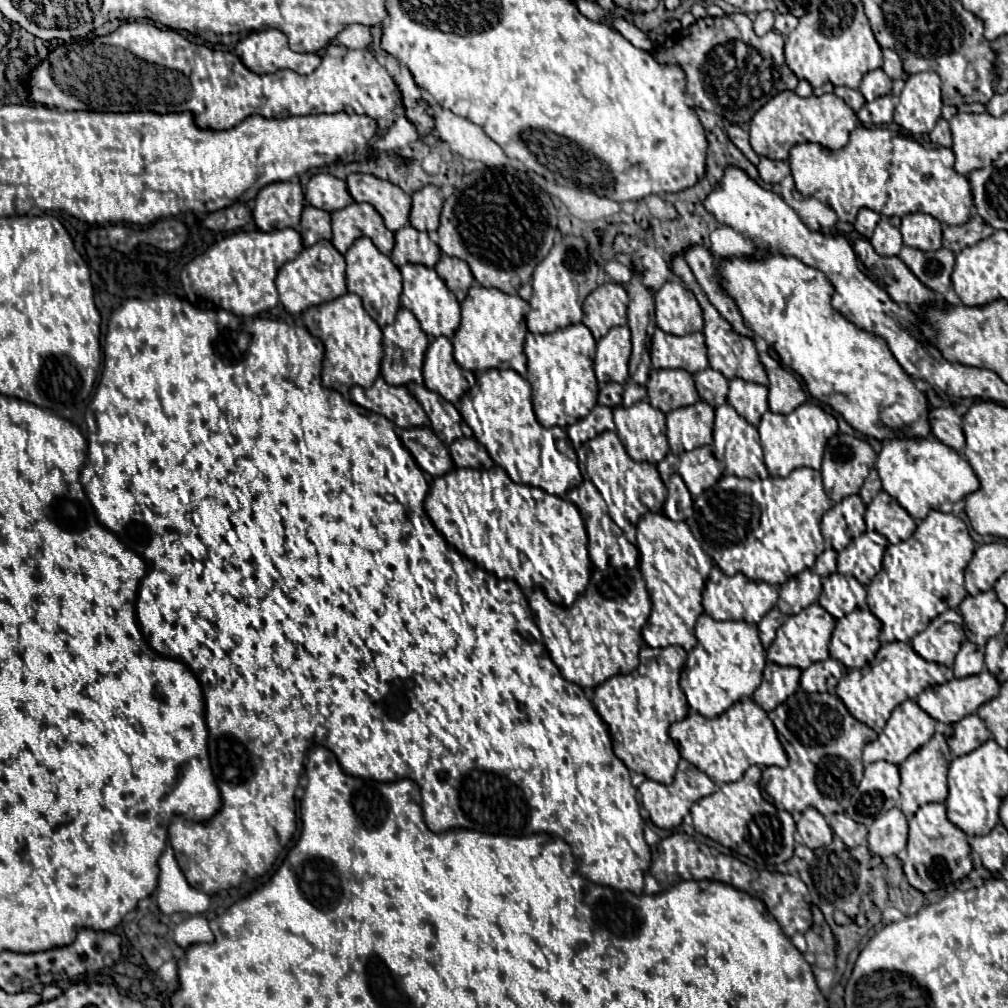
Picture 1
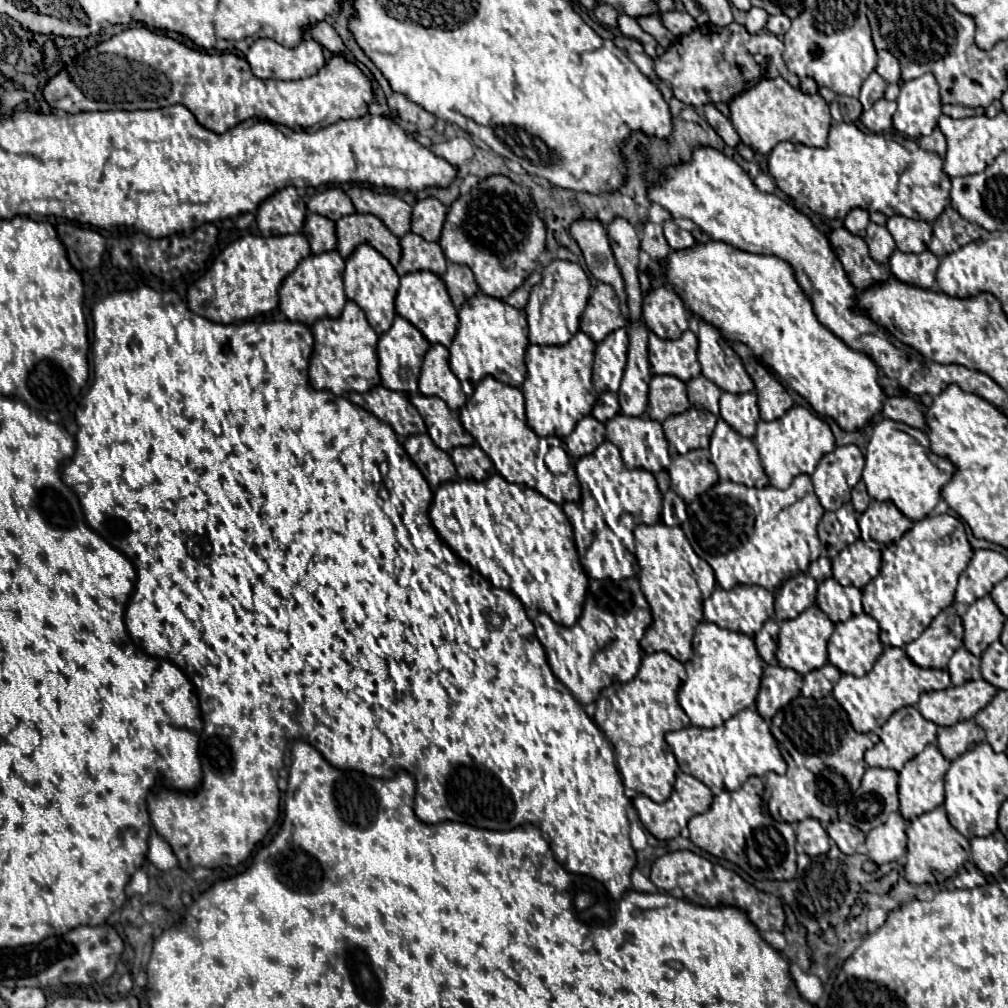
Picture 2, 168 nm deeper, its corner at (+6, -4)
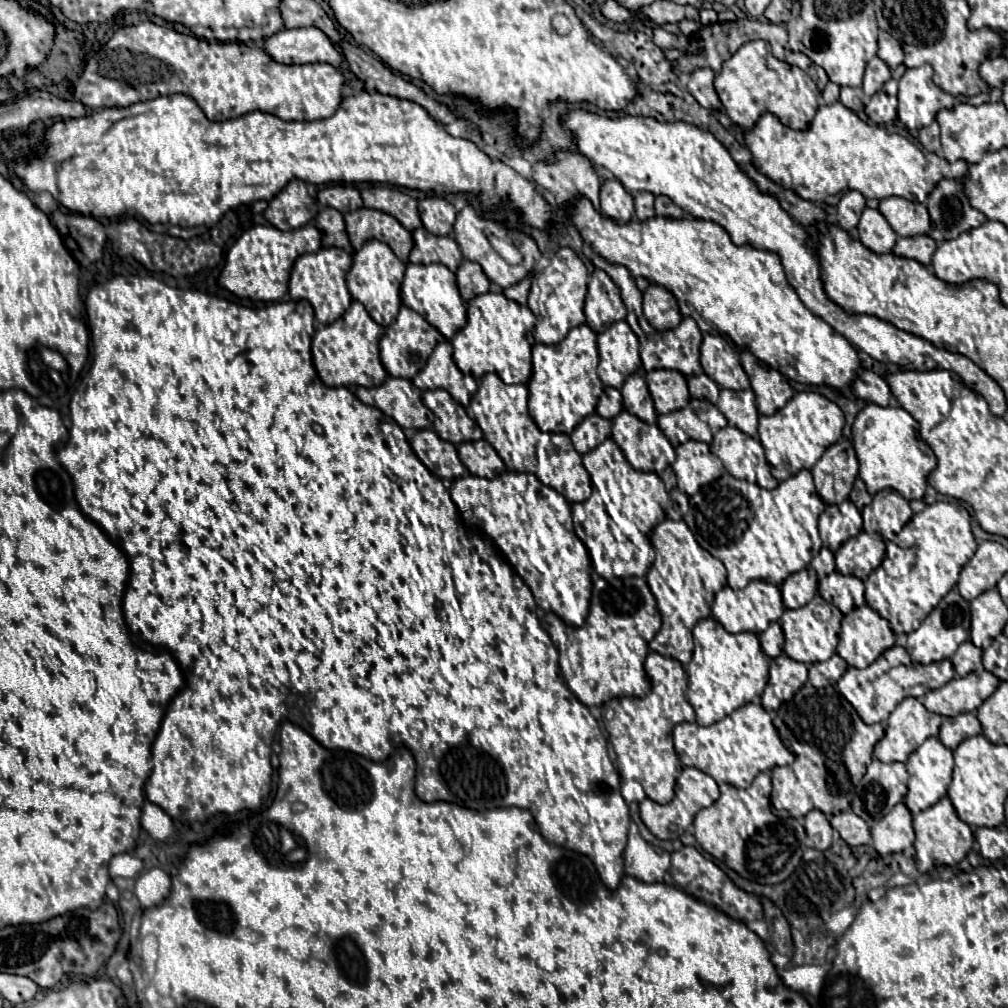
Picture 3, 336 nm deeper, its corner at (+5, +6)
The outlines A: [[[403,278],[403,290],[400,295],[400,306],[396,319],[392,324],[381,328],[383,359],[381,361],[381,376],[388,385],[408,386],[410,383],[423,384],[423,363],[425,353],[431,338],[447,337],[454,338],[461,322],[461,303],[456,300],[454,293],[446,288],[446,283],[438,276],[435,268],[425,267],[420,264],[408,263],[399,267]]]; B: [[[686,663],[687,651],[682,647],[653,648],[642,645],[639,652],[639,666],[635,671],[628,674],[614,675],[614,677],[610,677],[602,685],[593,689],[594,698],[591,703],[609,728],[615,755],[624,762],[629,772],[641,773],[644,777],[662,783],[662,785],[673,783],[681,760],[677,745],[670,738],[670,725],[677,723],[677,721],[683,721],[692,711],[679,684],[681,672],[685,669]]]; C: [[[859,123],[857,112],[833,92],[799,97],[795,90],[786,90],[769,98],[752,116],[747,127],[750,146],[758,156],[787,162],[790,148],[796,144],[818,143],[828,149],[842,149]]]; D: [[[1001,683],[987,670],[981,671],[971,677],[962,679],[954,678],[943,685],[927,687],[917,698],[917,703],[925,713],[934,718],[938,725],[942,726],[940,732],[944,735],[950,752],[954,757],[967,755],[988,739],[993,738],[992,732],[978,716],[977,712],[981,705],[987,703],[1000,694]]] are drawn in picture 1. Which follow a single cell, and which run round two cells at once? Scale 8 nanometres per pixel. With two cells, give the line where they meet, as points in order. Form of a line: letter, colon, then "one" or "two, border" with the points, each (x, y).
A: two, border (401, 308), (406, 308), (413, 315), (421, 329), (430, 338)
B: one
C: one
D: two, border (976, 714), (968, 714), (960, 720), (941, 725)

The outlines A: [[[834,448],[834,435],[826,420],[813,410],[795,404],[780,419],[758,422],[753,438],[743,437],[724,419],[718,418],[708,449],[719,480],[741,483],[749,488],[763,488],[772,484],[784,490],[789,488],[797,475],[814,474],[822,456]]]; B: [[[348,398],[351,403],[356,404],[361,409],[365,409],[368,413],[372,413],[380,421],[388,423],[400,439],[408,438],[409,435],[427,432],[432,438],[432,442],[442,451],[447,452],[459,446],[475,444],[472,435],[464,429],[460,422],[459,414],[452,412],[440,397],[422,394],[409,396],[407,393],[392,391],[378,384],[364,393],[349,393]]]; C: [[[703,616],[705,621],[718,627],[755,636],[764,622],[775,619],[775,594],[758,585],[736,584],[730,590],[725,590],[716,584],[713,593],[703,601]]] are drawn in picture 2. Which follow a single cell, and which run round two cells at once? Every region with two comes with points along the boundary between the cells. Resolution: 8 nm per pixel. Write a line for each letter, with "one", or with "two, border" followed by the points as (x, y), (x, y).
A: two, border (753, 438), (761, 467), (769, 483)
B: two, border (409, 396), (409, 401), (421, 416), (427, 431)
C: one

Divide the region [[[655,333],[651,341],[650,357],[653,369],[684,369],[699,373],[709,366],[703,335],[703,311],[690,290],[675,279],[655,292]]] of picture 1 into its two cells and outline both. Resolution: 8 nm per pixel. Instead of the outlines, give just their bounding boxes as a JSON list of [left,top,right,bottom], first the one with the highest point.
[[655,279,703,335],[650,328,709,374]]

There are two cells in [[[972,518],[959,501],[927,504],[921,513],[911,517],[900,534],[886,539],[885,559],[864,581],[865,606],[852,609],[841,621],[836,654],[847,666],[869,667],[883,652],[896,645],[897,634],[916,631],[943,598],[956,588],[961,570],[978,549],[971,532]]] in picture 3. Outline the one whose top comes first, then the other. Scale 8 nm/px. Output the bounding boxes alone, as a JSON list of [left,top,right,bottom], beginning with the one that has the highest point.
[[864,501,978,634],[836,604,897,669]]

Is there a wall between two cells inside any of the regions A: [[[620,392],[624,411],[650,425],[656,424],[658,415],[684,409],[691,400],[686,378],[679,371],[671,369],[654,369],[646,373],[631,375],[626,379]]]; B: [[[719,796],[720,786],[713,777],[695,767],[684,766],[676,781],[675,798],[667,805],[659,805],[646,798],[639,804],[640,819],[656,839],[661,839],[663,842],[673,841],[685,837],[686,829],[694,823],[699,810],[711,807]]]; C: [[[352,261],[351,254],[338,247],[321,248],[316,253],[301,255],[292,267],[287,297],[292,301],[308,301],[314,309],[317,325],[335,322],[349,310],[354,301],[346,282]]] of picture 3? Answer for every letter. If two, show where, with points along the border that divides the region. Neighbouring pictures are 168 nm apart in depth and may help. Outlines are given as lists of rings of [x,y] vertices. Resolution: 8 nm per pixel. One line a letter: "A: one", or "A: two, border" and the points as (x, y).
A: two, border (644, 373), (643, 377), (648, 393), (658, 414)
B: one
C: one

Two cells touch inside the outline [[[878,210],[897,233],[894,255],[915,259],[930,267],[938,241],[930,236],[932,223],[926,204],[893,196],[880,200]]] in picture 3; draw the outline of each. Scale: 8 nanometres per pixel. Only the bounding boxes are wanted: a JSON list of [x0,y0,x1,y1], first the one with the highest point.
[[878,197,932,237],[892,234,938,267]]

